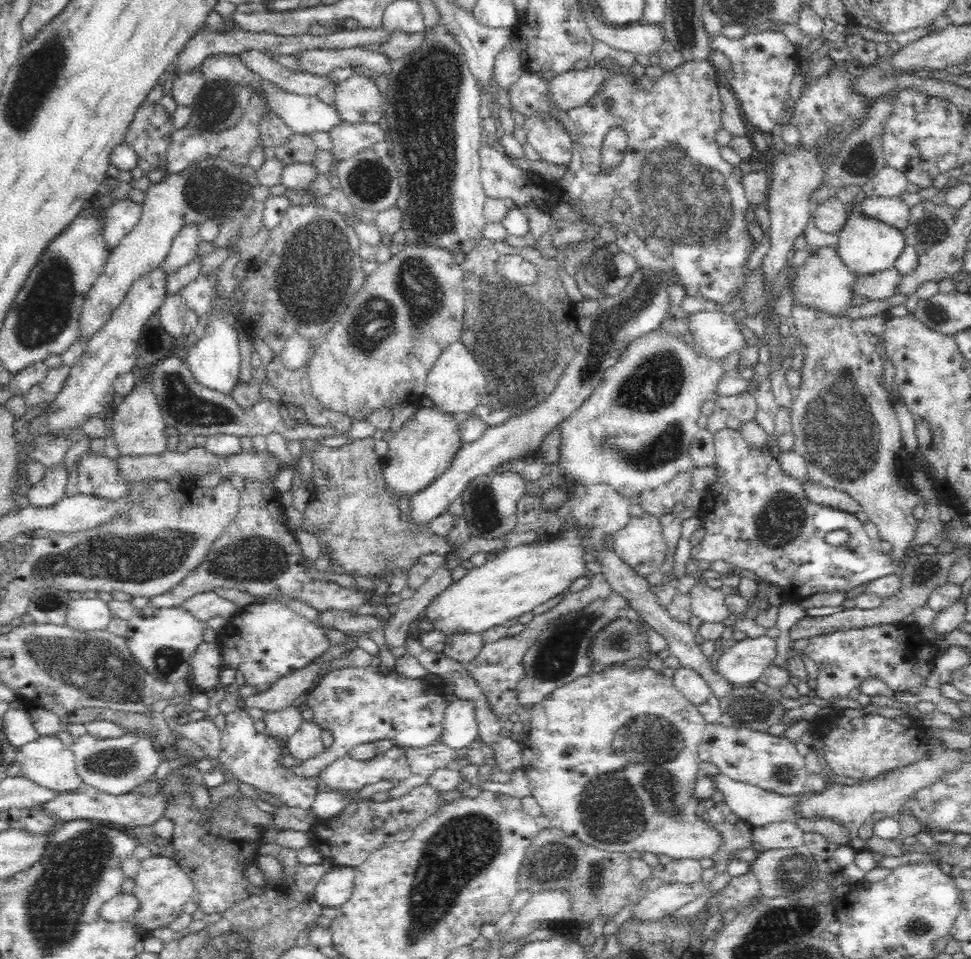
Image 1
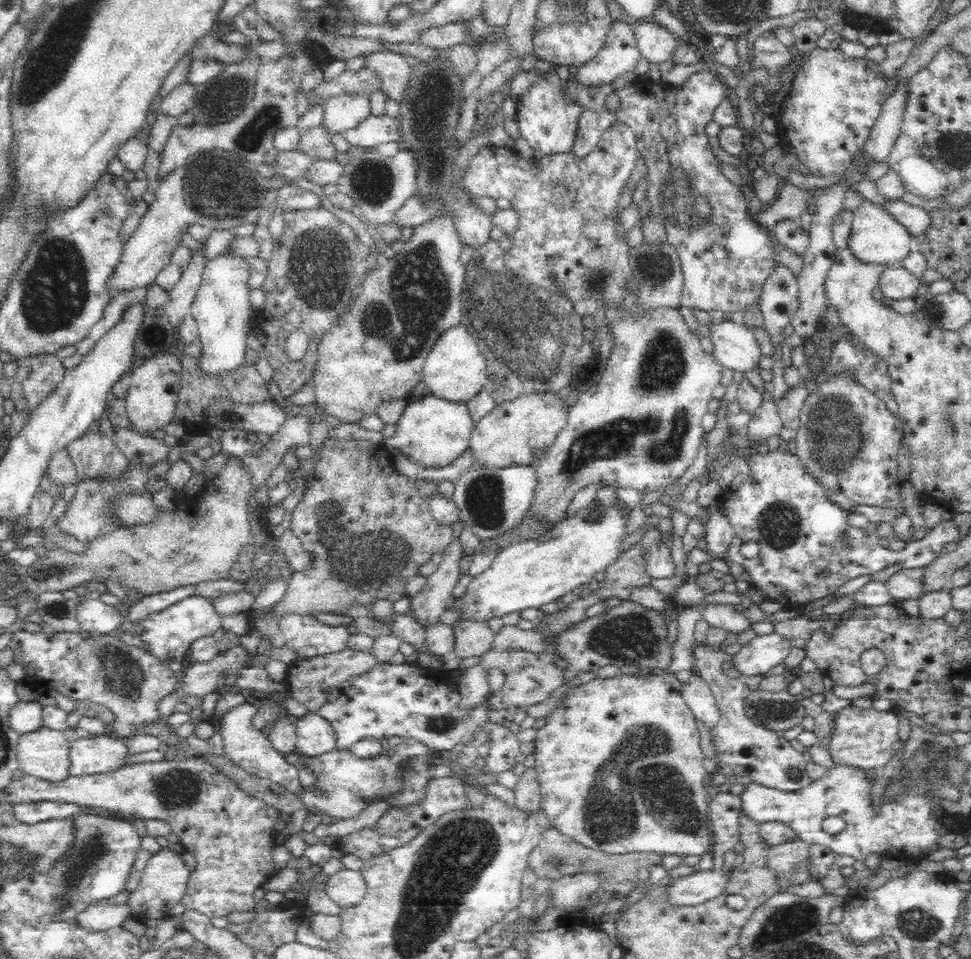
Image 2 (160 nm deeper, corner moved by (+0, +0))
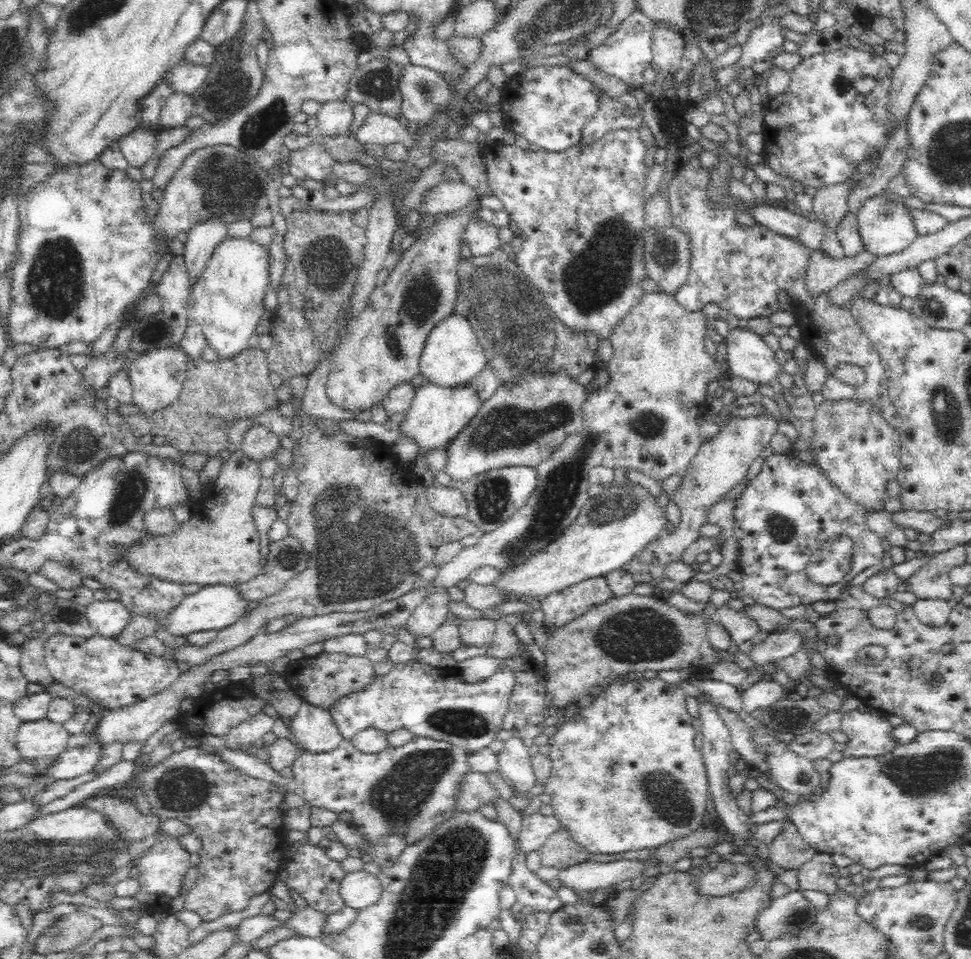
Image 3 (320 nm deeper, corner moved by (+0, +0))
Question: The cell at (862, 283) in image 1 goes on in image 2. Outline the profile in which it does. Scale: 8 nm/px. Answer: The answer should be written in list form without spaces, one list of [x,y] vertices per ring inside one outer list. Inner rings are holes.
[[[901,266],[885,267],[877,284],[882,296],[888,300],[915,298],[916,290],[920,286],[919,277],[912,276]]]

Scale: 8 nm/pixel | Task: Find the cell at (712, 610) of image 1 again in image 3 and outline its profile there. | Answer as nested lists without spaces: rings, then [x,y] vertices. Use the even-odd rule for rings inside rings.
[[[726,605],[718,607],[713,618],[727,630],[732,642],[738,646],[751,641],[759,631],[759,624],[753,618],[744,611],[737,612]]]

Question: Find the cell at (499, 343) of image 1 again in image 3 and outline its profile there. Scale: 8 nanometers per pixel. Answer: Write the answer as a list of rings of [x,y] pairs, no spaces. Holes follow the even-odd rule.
[[[498,245],[490,254],[472,255],[461,261],[458,268],[459,295],[455,306],[456,313],[465,318],[474,329],[478,342],[485,351],[487,366],[492,369],[499,386],[513,388],[521,379],[531,376],[531,373],[532,375],[566,375],[568,379],[576,380],[587,368],[595,365],[592,350],[584,336],[585,332],[572,329],[562,323],[560,317],[545,303],[542,291],[528,282],[523,272],[509,257],[510,254],[506,254]]]

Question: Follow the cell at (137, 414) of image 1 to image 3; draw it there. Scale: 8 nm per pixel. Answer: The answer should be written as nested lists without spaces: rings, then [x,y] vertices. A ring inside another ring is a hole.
[[[169,347],[142,353],[139,358],[130,362],[126,367],[126,372],[132,384],[134,407],[139,408],[146,415],[166,411],[165,409],[176,402],[182,393],[183,383],[187,379],[188,360],[184,350]]]

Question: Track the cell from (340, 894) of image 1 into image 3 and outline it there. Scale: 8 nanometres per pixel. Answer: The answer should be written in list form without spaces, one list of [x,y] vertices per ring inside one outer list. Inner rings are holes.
[[[363,870],[348,872],[340,880],[340,897],[344,905],[356,911],[378,902],[382,890],[376,876]]]

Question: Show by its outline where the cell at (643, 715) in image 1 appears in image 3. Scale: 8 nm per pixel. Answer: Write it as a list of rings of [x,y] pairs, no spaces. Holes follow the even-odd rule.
[[[620,677],[610,681],[610,684],[602,688],[600,694],[592,696],[592,702],[584,708],[578,708],[574,716],[568,720],[559,722],[557,730],[549,737],[547,757],[551,764],[551,771],[544,783],[545,793],[550,796],[550,804],[554,809],[553,815],[572,839],[586,851],[593,854],[618,854],[624,852],[630,856],[633,851],[644,848],[659,848],[666,844],[677,842],[679,839],[690,837],[697,831],[705,828],[706,806],[708,806],[709,780],[703,756],[694,745],[696,729],[692,727],[692,716],[686,709],[686,696],[680,685],[670,684],[660,677],[644,678],[638,680],[622,680]]]

